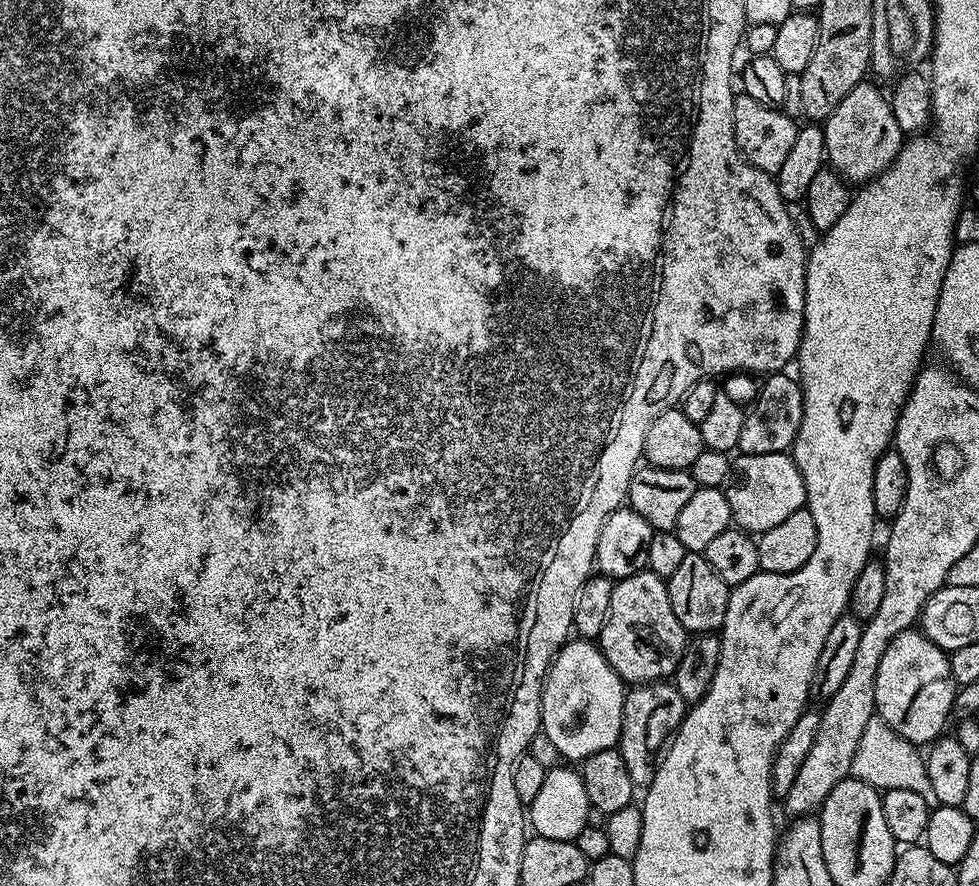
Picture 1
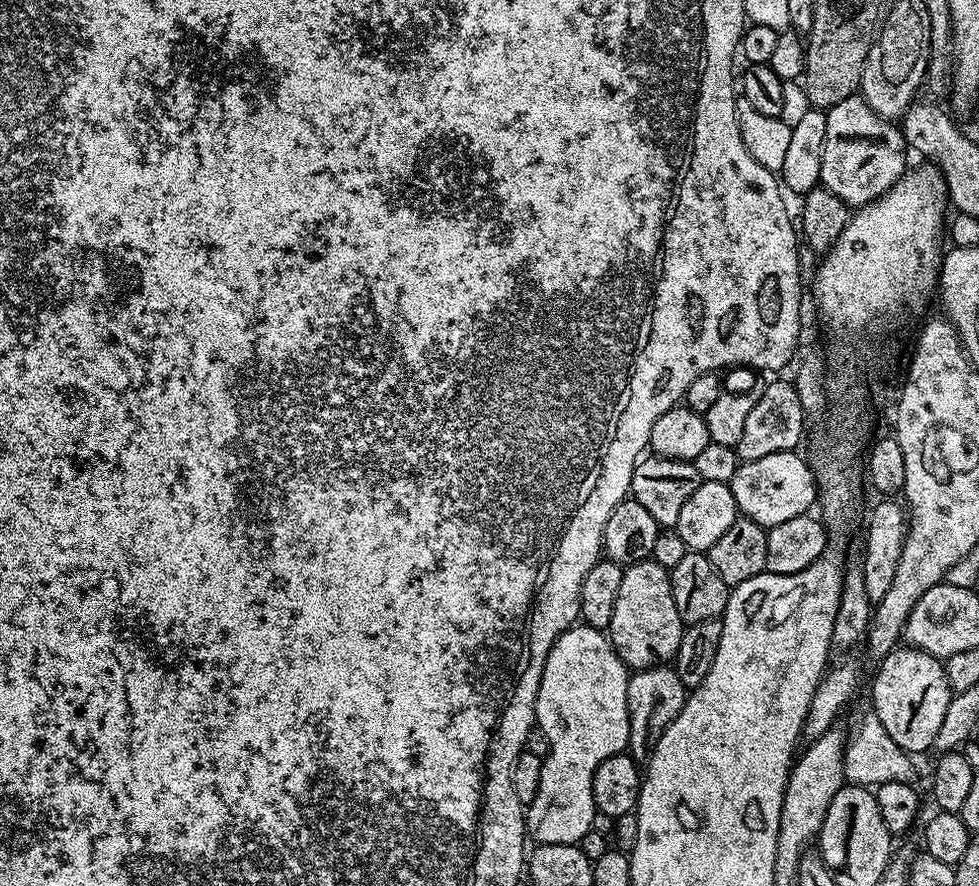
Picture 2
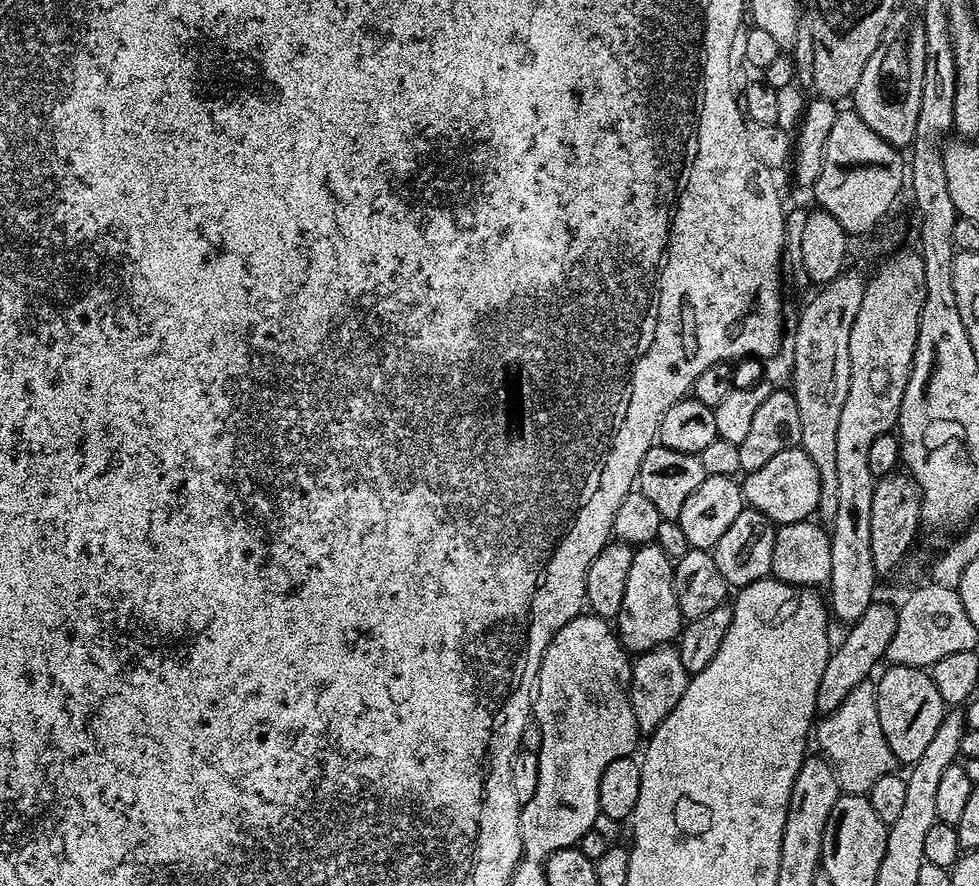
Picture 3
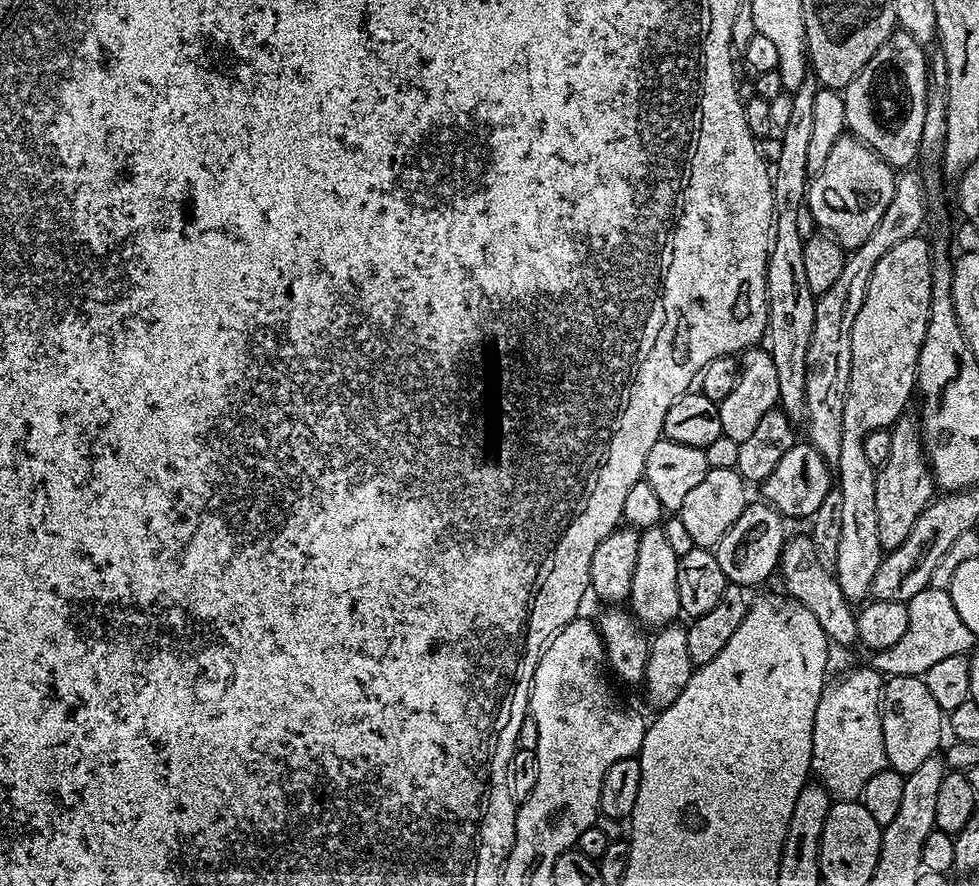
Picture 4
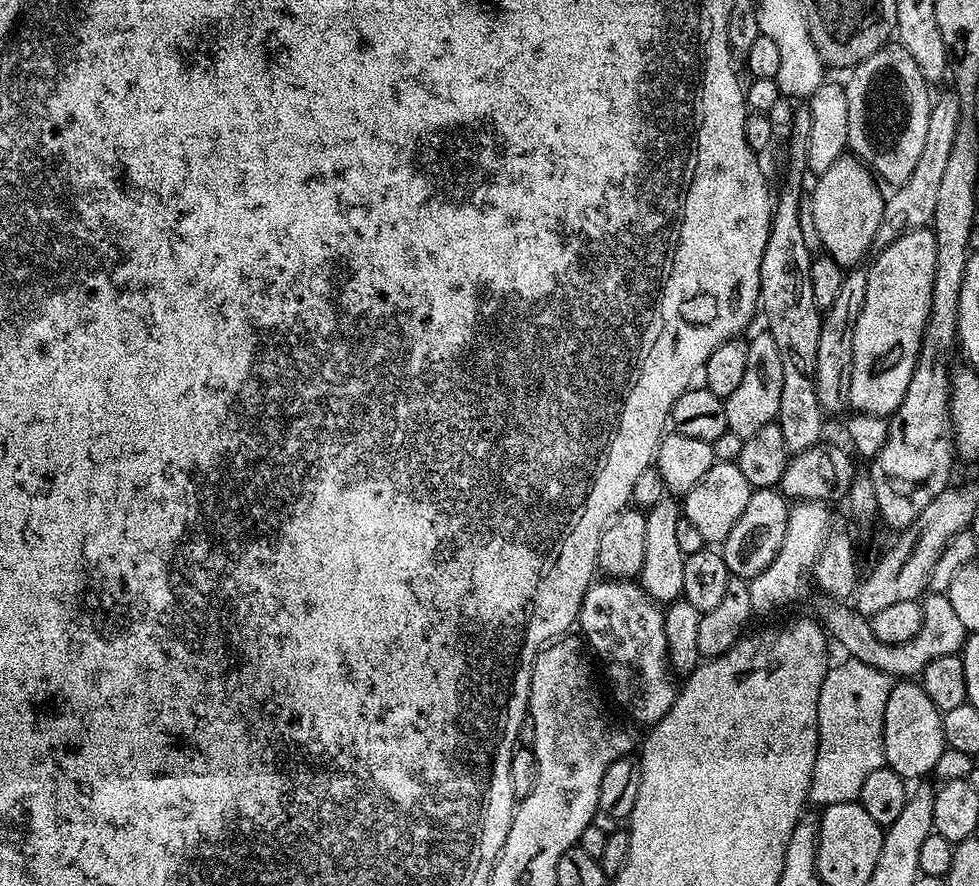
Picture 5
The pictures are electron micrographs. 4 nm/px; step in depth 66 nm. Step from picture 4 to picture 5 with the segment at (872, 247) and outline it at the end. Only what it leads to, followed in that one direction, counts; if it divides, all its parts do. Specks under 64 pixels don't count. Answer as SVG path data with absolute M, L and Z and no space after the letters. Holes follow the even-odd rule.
M948 88L948 91L941 94L939 100L937 98L933 101L921 157L918 158L910 178L904 184L895 187L891 191L893 193L890 192L885 199L882 222L879 223L872 244L875 251L890 245L906 232L927 227L931 223L934 210L937 209L939 184L942 183L943 171L946 170L947 159L950 158L950 150L953 149L961 118L961 99L958 98L955 88ZM849 269L845 273L838 297L823 315L814 380L822 411L830 416L843 407L846 408L848 404L850 378L853 376L853 326L861 312L862 302L865 301L867 281L868 274L865 269Z

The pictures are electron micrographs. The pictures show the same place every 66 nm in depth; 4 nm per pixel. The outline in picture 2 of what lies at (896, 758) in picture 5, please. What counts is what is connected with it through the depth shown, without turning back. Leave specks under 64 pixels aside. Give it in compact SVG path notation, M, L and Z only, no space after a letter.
M897 646L886 658L879 661L876 677L872 680L871 711L886 726L886 734L898 742L898 746L909 754L931 749L938 738L942 718L946 718L946 706L950 706L954 695L946 682L941 657L931 656L921 648Z

